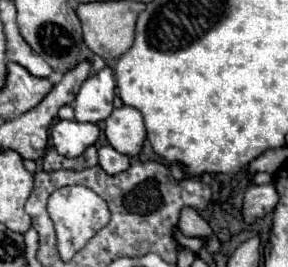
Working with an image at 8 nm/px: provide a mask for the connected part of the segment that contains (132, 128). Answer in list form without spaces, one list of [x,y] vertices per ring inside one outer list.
[[[121,106],[111,112],[105,120],[105,136],[117,152],[127,156],[137,156],[145,140],[143,116],[133,106]]]

